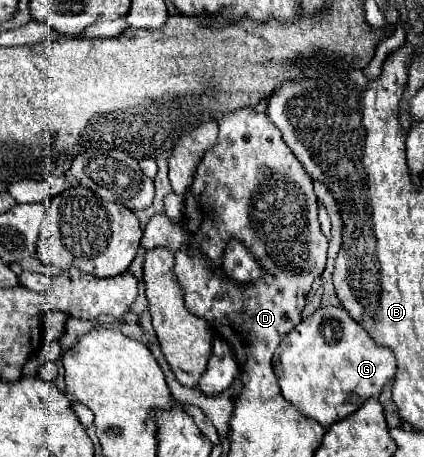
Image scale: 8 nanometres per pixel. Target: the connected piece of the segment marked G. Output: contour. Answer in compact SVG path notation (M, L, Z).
M334 305L318 307L294 327L282 339L276 363L276 375L284 397L294 403L302 415L322 423L322 427L330 427L354 413L360 407L358 403L378 395L394 373L394 353L374 343L362 323L354 321L344 307Z

